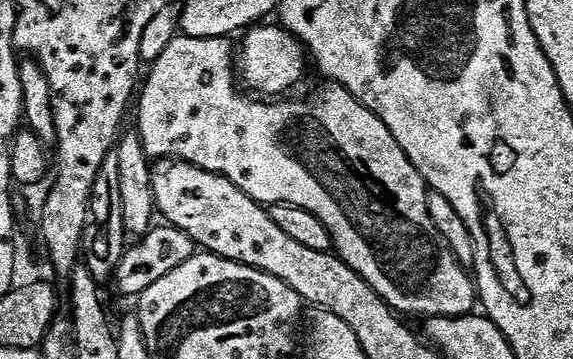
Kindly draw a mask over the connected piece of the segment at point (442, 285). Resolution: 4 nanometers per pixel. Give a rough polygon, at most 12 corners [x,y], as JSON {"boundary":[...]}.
{"boundary":[[176,35],[147,156],[327,227],[397,314],[469,316],[424,176],[341,85],[239,97],[224,37]]}

